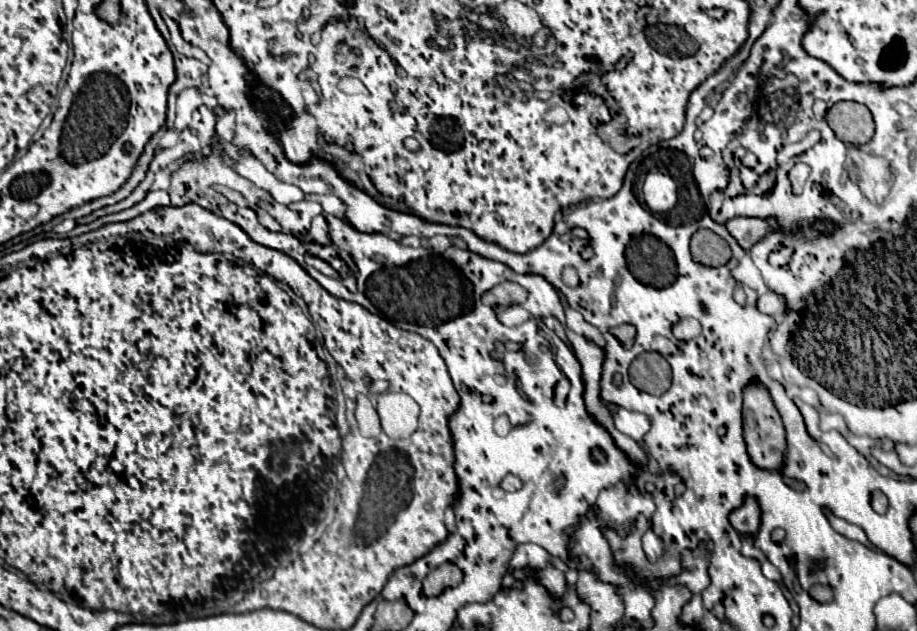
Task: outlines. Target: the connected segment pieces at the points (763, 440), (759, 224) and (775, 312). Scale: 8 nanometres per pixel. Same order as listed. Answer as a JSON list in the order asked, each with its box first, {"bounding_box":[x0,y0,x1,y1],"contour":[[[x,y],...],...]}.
[{"bounding_box":[742,384,786,470],"contour":[[[754,384],[744,390],[742,418],[744,418],[744,442],[752,464],[762,470],[782,470],[786,458],[786,434],[778,410],[774,408],[774,402],[770,400],[770,394],[766,392],[766,388],[762,388],[762,384]]]},{"bounding_box":[726,218,776,250],"contour":[[[732,218],[726,222],[726,230],[736,238],[736,242],[750,250],[760,238],[766,236],[768,230],[774,230],[776,220],[758,220],[758,218]]]},{"bounding_box":[756,292,786,316],"contour":[[[766,292],[762,296],[758,296],[758,302],[756,302],[756,308],[762,312],[762,314],[768,314],[768,316],[782,316],[786,312],[786,302],[784,298],[780,298],[778,294],[774,292]]]}]

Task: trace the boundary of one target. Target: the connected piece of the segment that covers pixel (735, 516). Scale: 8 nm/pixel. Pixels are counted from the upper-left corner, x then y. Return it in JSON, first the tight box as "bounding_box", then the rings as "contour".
{"bounding_box":[728,498,760,536],"contour":[[[746,498],[746,502],[736,508],[734,512],[730,512],[728,516],[732,528],[736,532],[740,532],[742,536],[754,536],[758,532],[760,526],[760,506],[754,498]]]}

